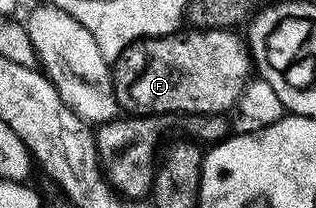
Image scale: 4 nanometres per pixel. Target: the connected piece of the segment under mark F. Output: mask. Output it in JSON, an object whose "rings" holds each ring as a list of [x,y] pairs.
{"rings":[[[186,28],[181,32],[162,37],[141,38],[124,48],[112,62],[111,84],[119,107],[131,115],[182,114],[225,115],[238,104],[242,89],[252,77],[252,59],[249,49],[233,29],[207,30],[205,28]]]}

